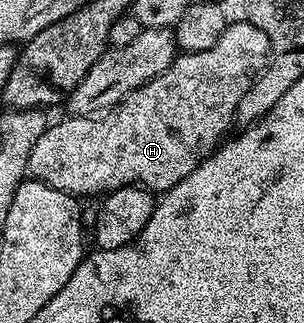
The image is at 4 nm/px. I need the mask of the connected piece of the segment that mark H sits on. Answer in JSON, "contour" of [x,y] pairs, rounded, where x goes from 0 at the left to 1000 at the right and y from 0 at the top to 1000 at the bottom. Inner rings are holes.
{"contour":[[[770,71],[757,84],[743,84],[743,96],[730,96],[730,108],[717,121],[717,133],[704,133],[704,146],[678,146],[678,158],[651,158],[648,164],[595,161],[543,226],[493,245],[493,257],[454,269],[438,288],[401,303],[388,325],[372,325],[365,337],[299,362],[224,356],[214,359],[214,375],[197,375],[188,387],[184,378],[161,384],[155,406],[125,430],[125,443],[112,443],[112,455],[99,467],[89,545],[102,557],[151,567],[207,598],[234,598],[253,616],[280,616],[276,610],[296,607],[299,598],[342,604],[365,588],[401,582],[405,573],[454,573],[536,604],[599,554],[612,554],[612,542],[625,542],[625,529],[638,529],[638,517],[651,517],[658,502],[674,498],[740,433],[743,415],[737,409],[757,393],[766,396],[783,319],[796,319],[796,294],[809,294],[809,282],[822,282],[822,269],[842,257],[845,238],[878,214],[895,180],[895,136],[875,108],[875,96],[862,96],[822,71]]]}

